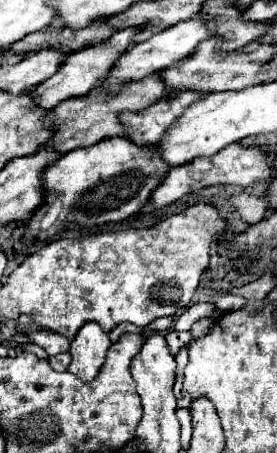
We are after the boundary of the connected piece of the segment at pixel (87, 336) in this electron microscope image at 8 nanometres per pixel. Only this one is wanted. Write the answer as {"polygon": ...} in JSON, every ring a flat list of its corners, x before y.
{"polygon":[[85,323,79,329,77,337,71,341,69,353,73,361,67,367,67,371,79,375,79,379,85,383,93,381,105,361,109,345,111,345,109,337,103,333,103,329,97,323]]}

